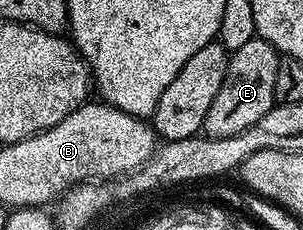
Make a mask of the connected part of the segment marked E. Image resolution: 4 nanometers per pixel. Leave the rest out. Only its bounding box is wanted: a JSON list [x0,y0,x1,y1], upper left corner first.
[203,37,282,138]

